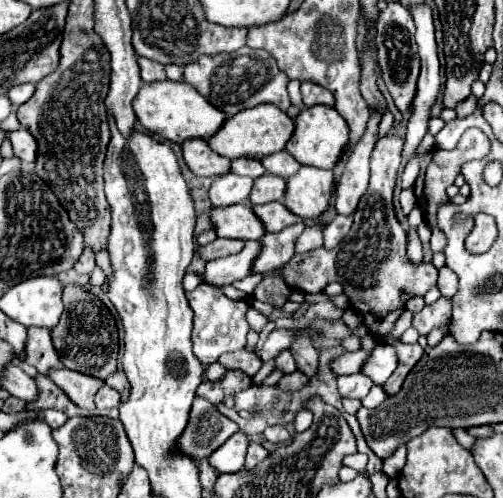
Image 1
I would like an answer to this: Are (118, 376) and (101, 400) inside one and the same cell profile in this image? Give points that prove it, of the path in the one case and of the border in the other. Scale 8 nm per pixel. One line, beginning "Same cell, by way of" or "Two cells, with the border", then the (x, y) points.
Two cells, with the border (106, 384), (109, 387), (116, 389), (120, 393), (122, 402)

